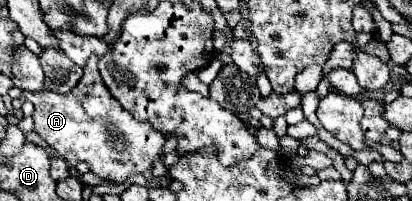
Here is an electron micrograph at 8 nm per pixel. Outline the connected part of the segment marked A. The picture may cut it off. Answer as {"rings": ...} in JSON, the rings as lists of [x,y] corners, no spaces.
{"rings":[[[91,56],[87,60],[87,64],[83,66],[85,74],[79,80],[79,84],[69,92],[69,94],[53,94],[49,90],[39,90],[39,92],[29,92],[23,90],[21,96],[29,102],[33,102],[35,112],[33,112],[33,122],[35,122],[35,132],[53,148],[53,152],[67,160],[71,166],[85,162],[89,166],[89,170],[93,174],[97,174],[99,178],[107,180],[107,182],[115,182],[121,184],[127,180],[127,176],[131,174],[141,174],[143,170],[151,170],[153,164],[159,160],[159,150],[165,144],[163,134],[151,130],[151,126],[147,126],[145,122],[135,120],[127,110],[123,110],[123,106],[111,96],[111,92],[107,90],[107,86],[103,86],[103,80],[99,76],[97,70],[97,56]]]}

